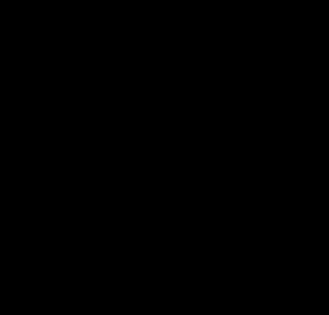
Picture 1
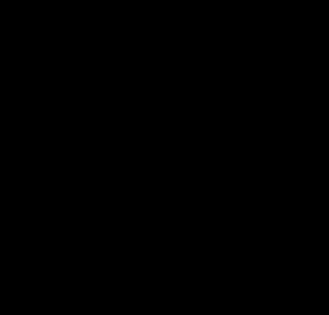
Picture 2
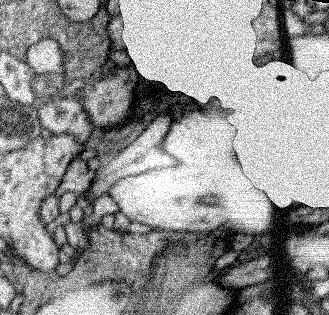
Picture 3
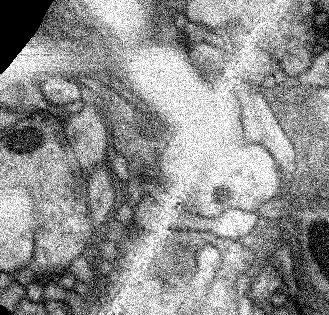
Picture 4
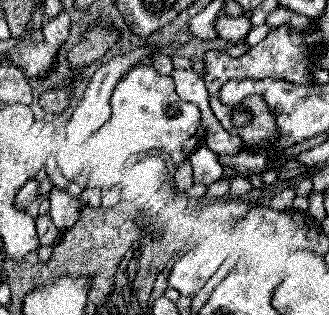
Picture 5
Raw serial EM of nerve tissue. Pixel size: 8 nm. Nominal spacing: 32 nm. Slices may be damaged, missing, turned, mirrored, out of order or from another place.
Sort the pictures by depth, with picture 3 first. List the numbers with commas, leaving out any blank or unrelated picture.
3, 4, 5

